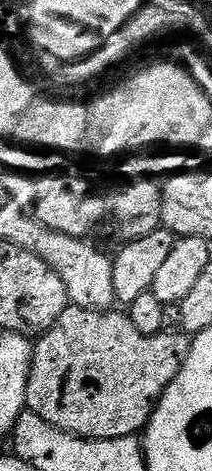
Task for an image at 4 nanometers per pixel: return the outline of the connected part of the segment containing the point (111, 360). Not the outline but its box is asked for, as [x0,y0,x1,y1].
[27,304,192,439]

